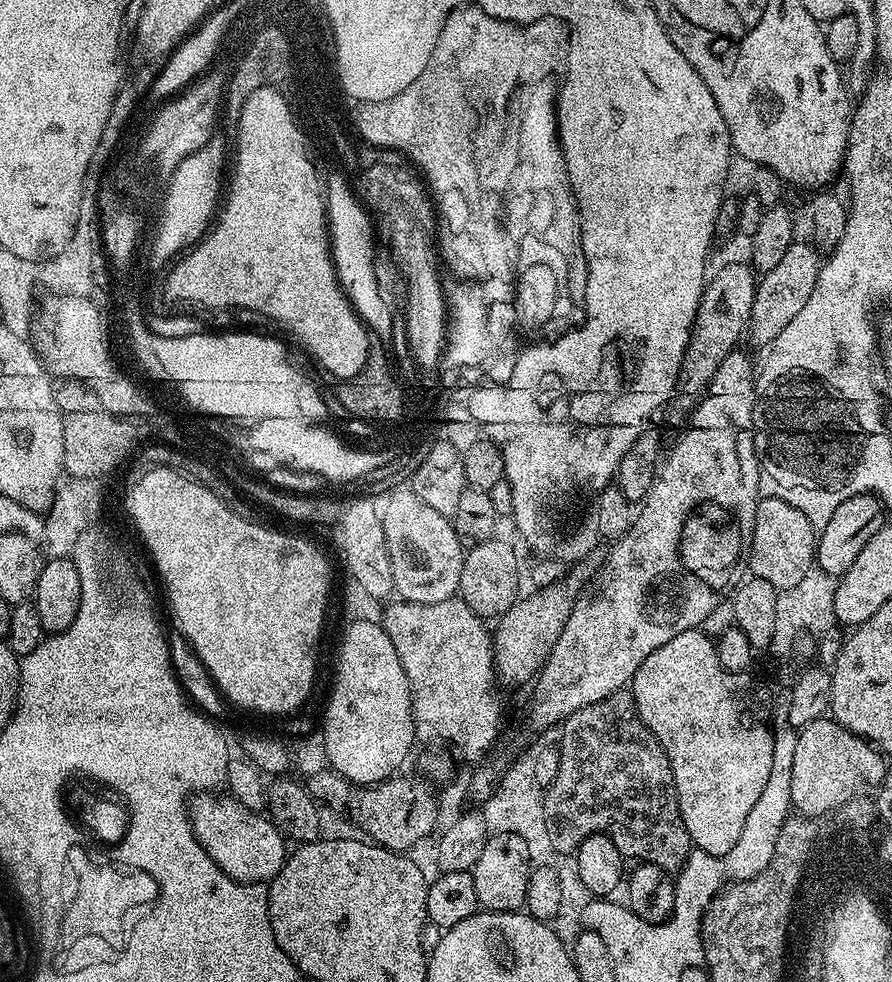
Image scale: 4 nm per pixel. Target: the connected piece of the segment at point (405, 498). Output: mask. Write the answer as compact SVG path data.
M406 486L389 498L388 505L383 505L382 515L395 595L401 601L419 604L437 604L453 599L460 591L466 551L455 533L453 521L428 506Z

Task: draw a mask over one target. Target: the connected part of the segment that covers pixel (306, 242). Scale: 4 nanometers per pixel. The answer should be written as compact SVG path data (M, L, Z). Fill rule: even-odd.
M265 87L255 90L245 99L245 105L238 109L240 116L240 129L236 132L236 144L234 140L234 164L236 160L236 169L231 169L230 182L234 186L232 200L226 202L226 211L224 211L224 220L216 228L215 234L208 235L208 240L202 242L198 250L187 250L171 265L170 275L168 277L167 291L173 296L184 296L191 294L192 300L201 309L204 308L232 308L239 310L242 308L251 308L261 317L269 316L272 320L277 320L280 324L285 324L298 339L304 343L304 348L329 372L332 376L337 376L337 381L343 382L358 374L362 366L366 366L368 354L370 332L365 327L364 321L357 315L351 301L345 295L344 289L336 278L335 266L332 264L332 253L329 245L328 222L325 217L325 204L320 200L319 194L314 191L314 182L312 181L312 168L310 161L304 160L304 147L298 143L298 133L296 133L296 123L288 117L286 106L280 106L282 96L279 89L274 87Z

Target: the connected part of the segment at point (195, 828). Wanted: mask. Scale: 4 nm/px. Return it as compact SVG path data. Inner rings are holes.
M209 790L193 795L190 800L192 833L206 854L230 878L243 884L267 885L282 870L290 855L286 837L271 818L255 808L242 806L235 796L215 796Z

